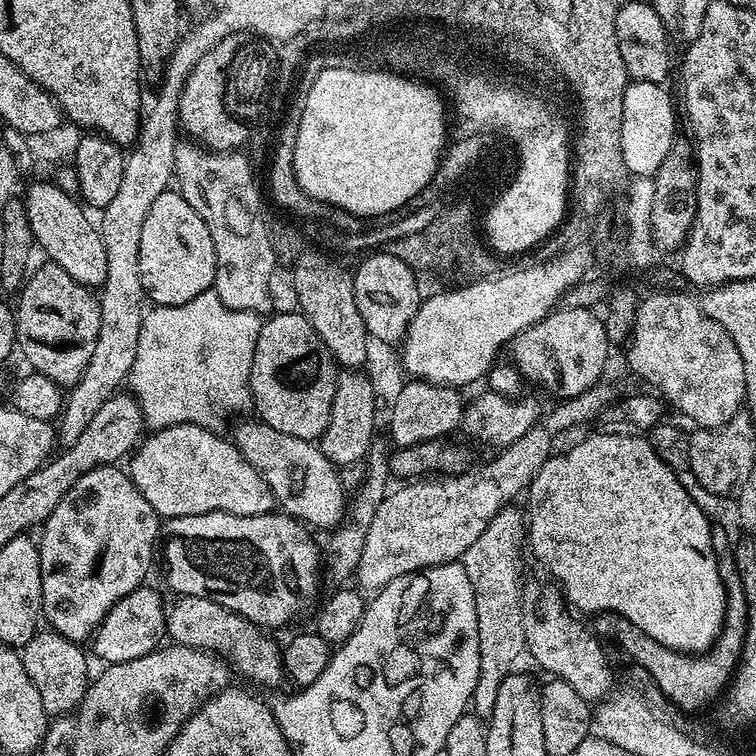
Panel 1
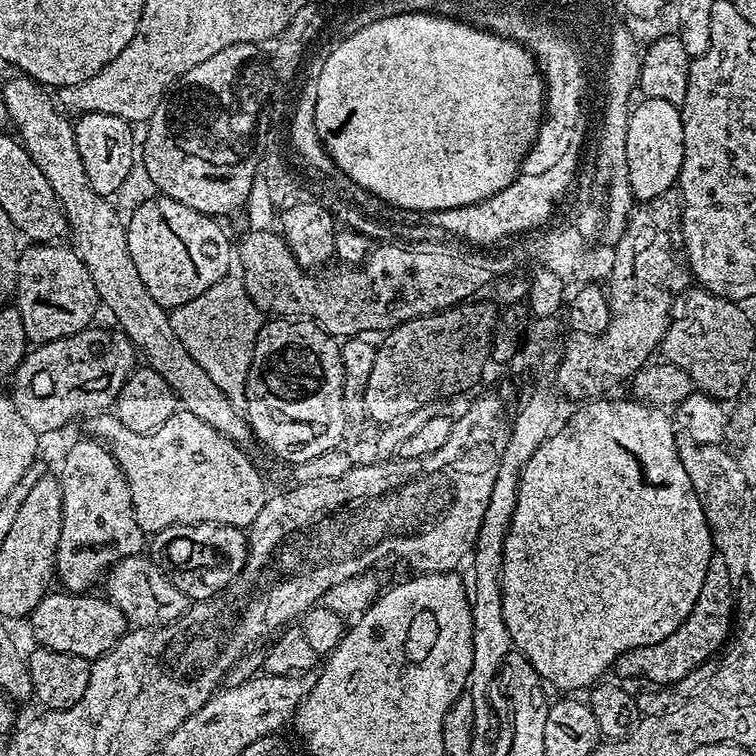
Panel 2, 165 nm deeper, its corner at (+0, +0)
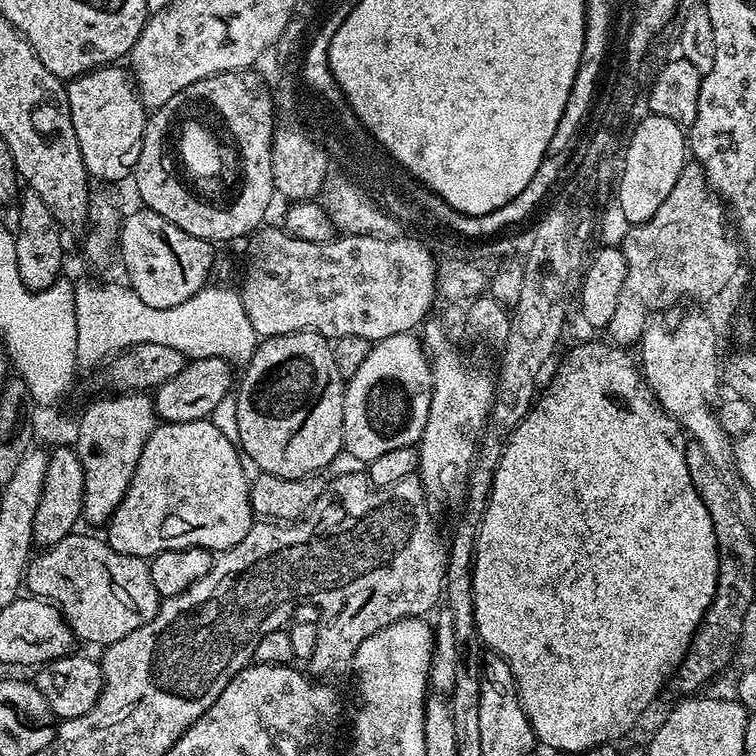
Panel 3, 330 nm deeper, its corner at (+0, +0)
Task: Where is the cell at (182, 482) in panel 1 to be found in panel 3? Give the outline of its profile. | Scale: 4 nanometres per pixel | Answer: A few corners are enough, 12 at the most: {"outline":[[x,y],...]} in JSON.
{"outline":[[211,419],[157,423],[118,554],[238,546],[250,476]]}

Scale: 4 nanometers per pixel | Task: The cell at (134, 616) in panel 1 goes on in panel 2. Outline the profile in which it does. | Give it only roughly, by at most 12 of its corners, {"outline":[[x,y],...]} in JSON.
{"outline":[[49,591],[35,643],[89,662],[124,636],[109,599]]}

